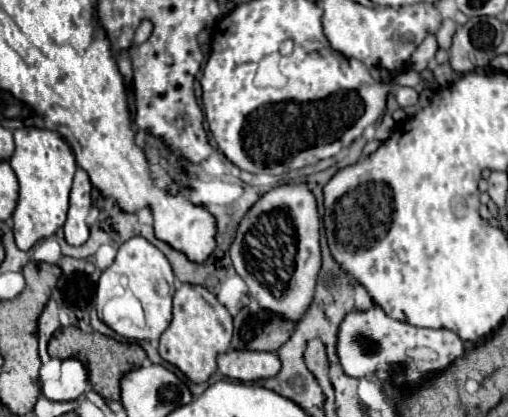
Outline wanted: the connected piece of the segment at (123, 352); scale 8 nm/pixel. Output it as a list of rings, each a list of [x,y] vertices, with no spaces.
[[[78,327],[58,329],[52,341],[48,343],[48,353],[50,357],[56,357],[56,359],[70,359],[70,357],[84,359],[84,363],[88,365],[88,371],[92,373],[92,389],[104,399],[112,399],[112,401],[120,401],[120,381],[124,373],[130,373],[132,369],[140,367],[142,361],[148,357],[138,343],[120,343],[102,333],[84,333]]]

